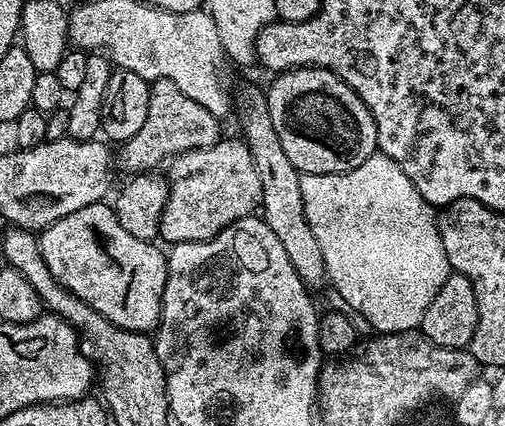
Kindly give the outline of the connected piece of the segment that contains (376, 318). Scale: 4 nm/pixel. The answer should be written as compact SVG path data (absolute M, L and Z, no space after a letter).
M378 150L374 152L371 158L367 158L367 162L363 162L363 166L355 166L355 170L350 172L336 172L335 174L301 173L299 190L303 190L305 217L307 222L311 222L311 231L314 232L315 238L319 242L319 250L323 250L323 262L329 271L328 283L331 288L333 284L334 290L341 295L342 302L346 304L342 305L350 313L356 314L358 317L361 315L374 328L372 331L377 334L382 332L411 332L420 329L423 314L427 310L427 306L431 306L431 298L435 298L435 294L439 294L439 286L443 286L443 282L447 282L447 278L451 275L451 269L447 262L447 250L443 250L443 238L439 238L438 213L435 211L434 205L428 204L423 198L423 194L419 194L419 190L415 190L415 186L411 186L411 178L407 178L407 174L403 174L403 170L399 170L399 162L387 158Z

